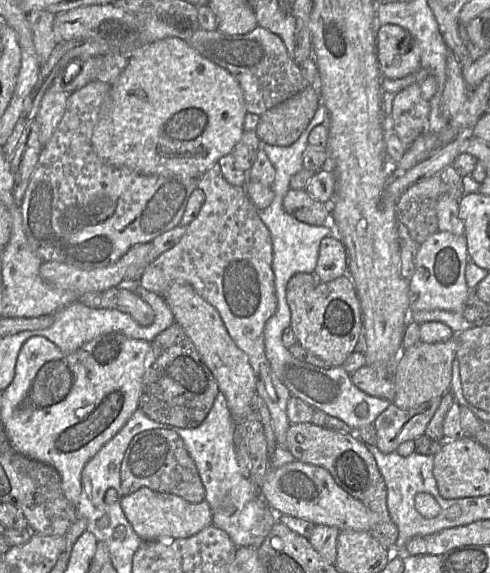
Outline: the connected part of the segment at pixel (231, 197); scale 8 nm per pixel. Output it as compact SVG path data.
M215 163L198 178L197 188L205 194L204 203L197 217L186 227L181 240L170 250L154 259L140 277L140 286L163 297L176 283L189 284L220 314L235 344L247 355L256 379L256 390L269 413L279 446L286 447L286 437L291 425L287 415L287 403L291 394L273 372L265 353L264 329L277 309L271 235L258 214L258 209L248 198L244 187L230 184L223 176L221 166Z

